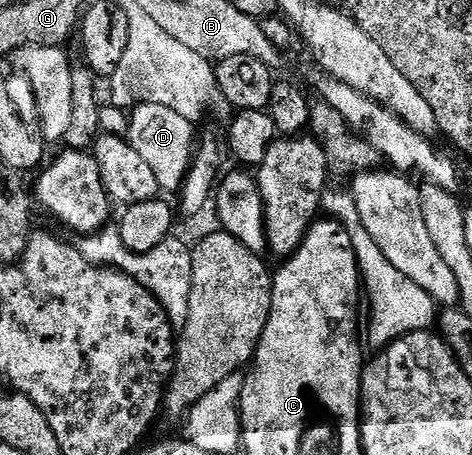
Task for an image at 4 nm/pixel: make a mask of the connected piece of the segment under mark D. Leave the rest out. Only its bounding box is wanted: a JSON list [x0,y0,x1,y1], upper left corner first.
[129,104,196,190]

